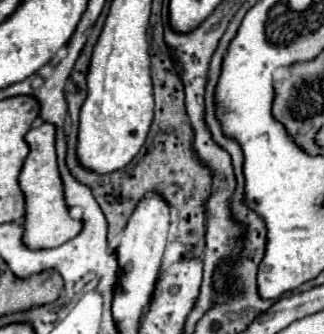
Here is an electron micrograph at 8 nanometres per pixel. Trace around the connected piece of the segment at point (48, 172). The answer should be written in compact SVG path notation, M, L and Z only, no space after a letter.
M50 122L36 124L28 134L26 142L30 146L30 154L22 166L20 188L26 196L26 220L24 220L24 242L28 248L56 248L66 240L78 236L82 232L84 222L74 220L70 216L70 208L64 200L64 186L58 170L56 158L56 130Z

